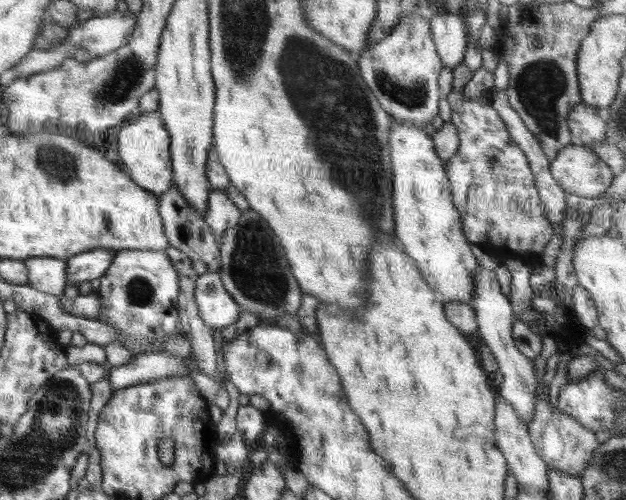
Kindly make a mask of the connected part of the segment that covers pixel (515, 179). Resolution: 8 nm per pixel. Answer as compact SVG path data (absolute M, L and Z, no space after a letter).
M452 90L447 95L448 103L452 109L451 122L457 127L459 135L459 146L456 153L449 157L445 162L447 180L451 186L451 194L453 197L454 205L460 212L461 221L463 225L464 235L470 243L478 244L490 255L506 255L506 259L522 259L527 266L534 267L541 263L540 257L542 255L545 245L550 241L553 234L551 223L545 217L545 207L542 200L539 199L538 191L535 187L535 177L529 168L529 163L525 153L515 144L511 138L511 133L508 133L507 125L504 123L499 113L496 113L494 105L491 104L491 96L481 95L480 97L466 98L463 96L462 90Z

